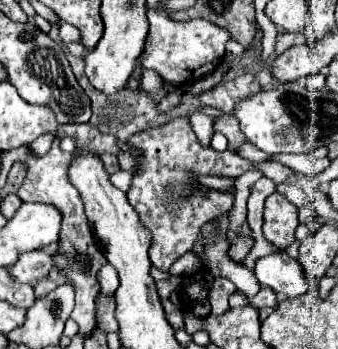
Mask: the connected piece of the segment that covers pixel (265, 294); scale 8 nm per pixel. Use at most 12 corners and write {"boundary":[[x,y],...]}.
{"boundary":[[270,288],[254,296],[252,306],[256,308],[278,306],[276,292]]}

